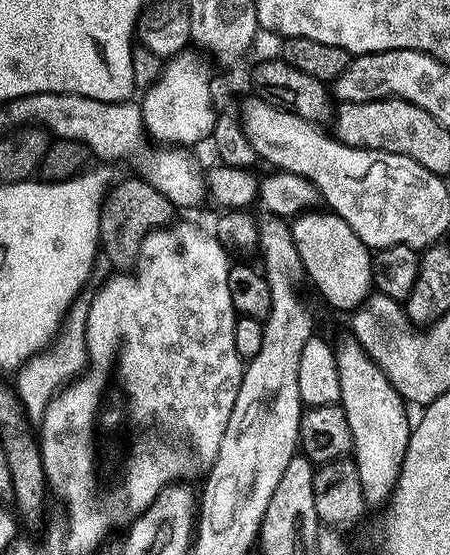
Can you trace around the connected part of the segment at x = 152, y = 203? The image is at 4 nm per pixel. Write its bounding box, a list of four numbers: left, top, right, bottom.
[98,177,176,271]

